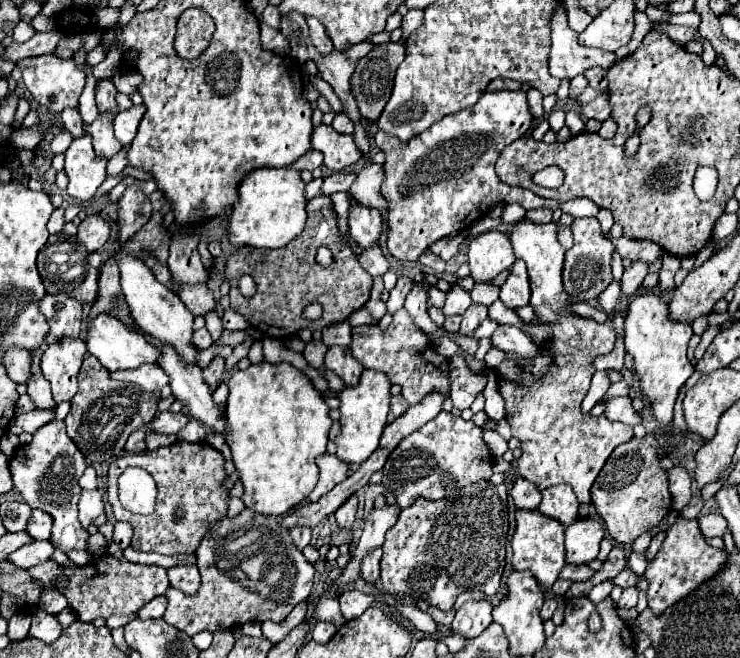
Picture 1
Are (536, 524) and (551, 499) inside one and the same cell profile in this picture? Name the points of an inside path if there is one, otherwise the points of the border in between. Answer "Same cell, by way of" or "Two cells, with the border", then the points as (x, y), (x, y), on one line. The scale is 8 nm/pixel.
Two cells, with the border (538, 510), (542, 515), (545, 515), (546, 517), (552, 517), (552, 519), (557, 519), (557, 522), (560, 522), (562, 523), (562, 525), (566, 526)

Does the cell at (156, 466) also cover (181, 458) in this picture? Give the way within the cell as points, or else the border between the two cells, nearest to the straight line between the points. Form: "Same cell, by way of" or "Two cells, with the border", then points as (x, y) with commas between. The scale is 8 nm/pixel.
Same cell, by way of (169, 464)

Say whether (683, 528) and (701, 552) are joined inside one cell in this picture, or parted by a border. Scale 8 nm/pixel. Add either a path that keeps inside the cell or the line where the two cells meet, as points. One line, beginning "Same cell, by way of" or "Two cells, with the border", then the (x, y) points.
Same cell, by way of (687, 544)

